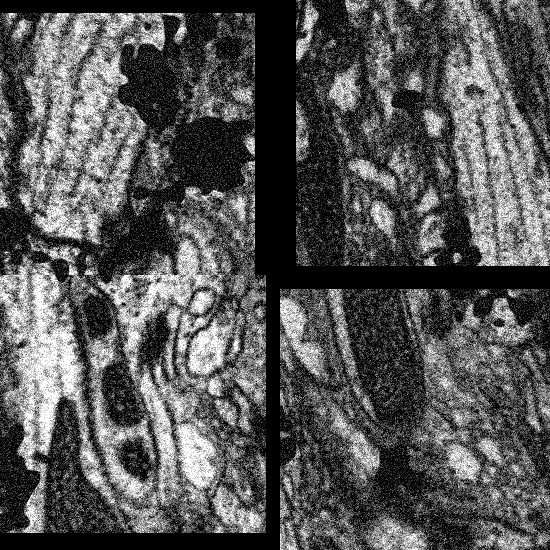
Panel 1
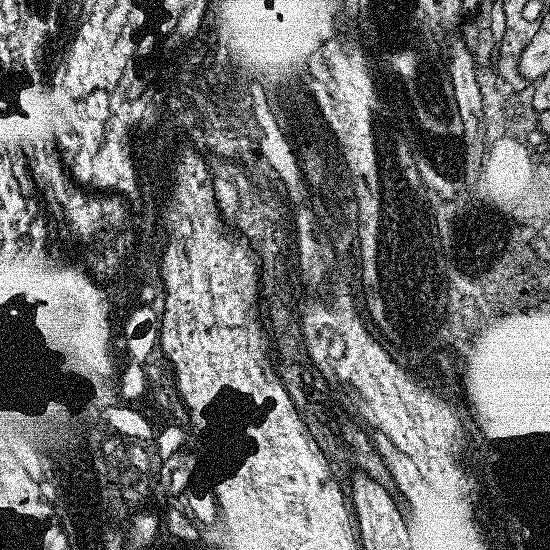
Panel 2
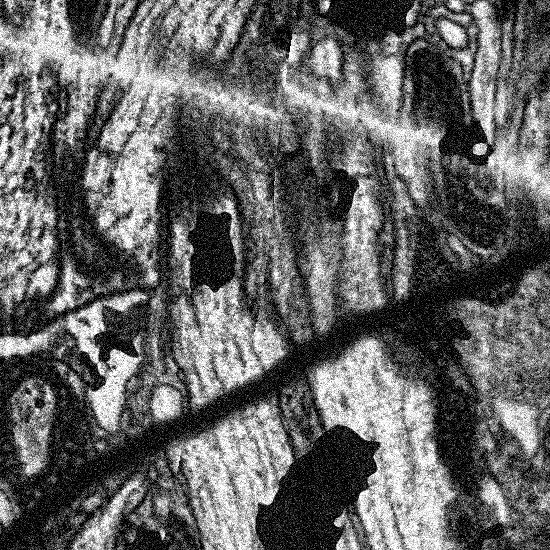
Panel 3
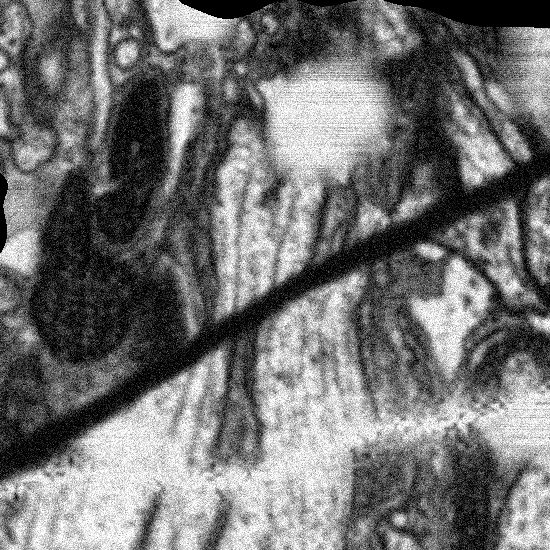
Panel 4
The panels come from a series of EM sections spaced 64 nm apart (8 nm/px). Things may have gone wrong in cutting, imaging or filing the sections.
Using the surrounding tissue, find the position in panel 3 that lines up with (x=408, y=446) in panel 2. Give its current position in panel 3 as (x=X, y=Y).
(x=381, y=483)

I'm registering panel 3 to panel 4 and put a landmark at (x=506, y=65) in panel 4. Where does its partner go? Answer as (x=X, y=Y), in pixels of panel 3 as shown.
(x=90, y=12)

